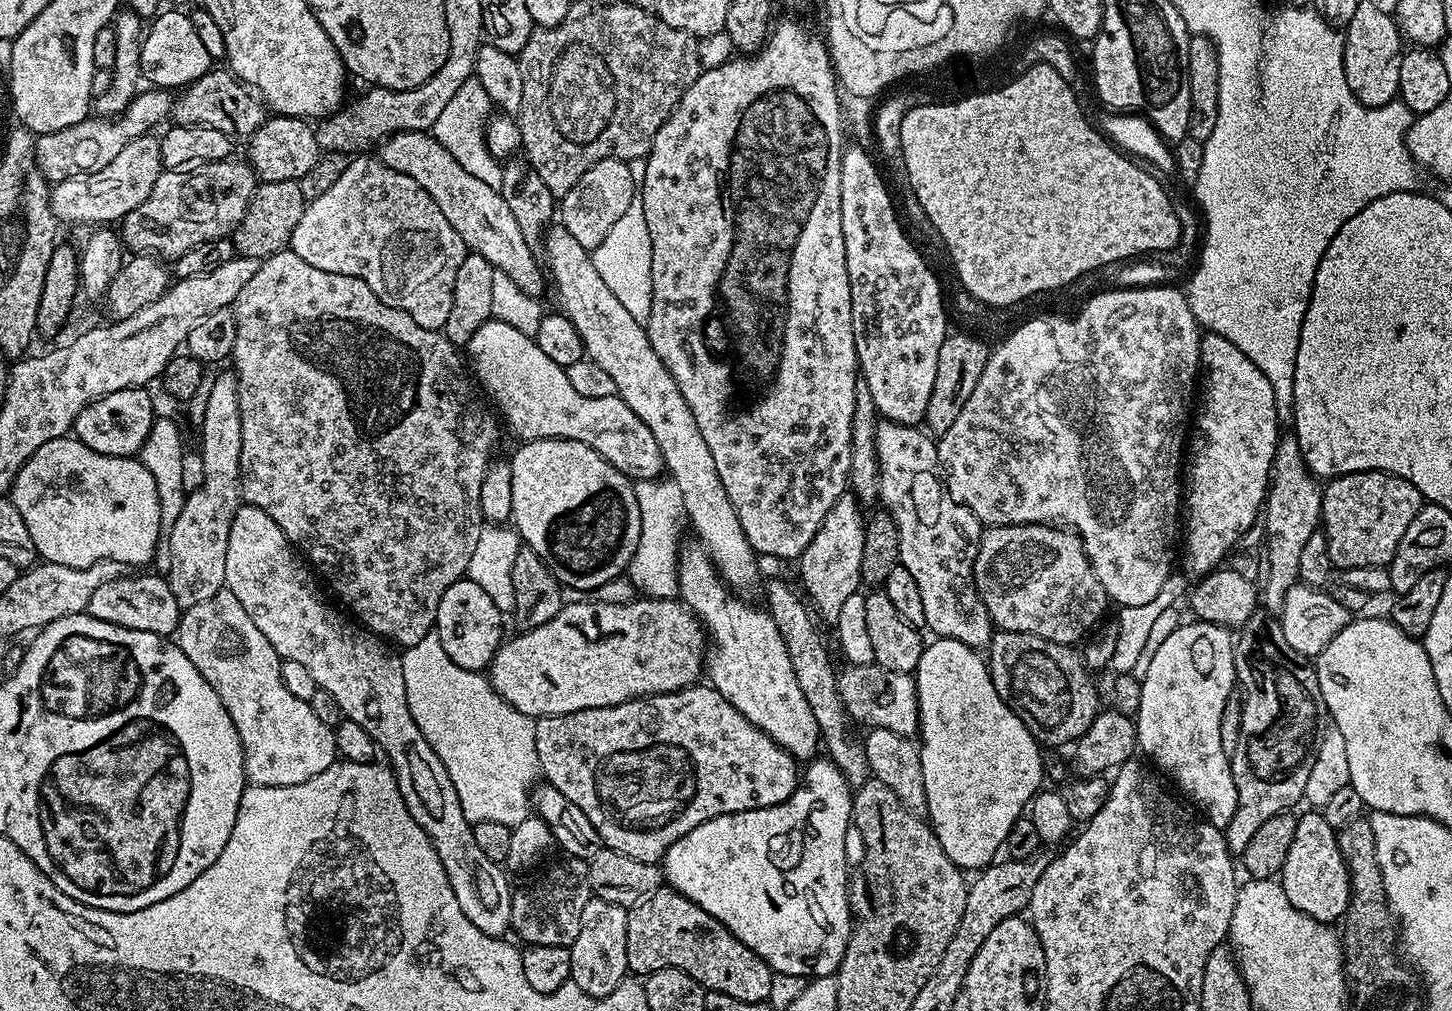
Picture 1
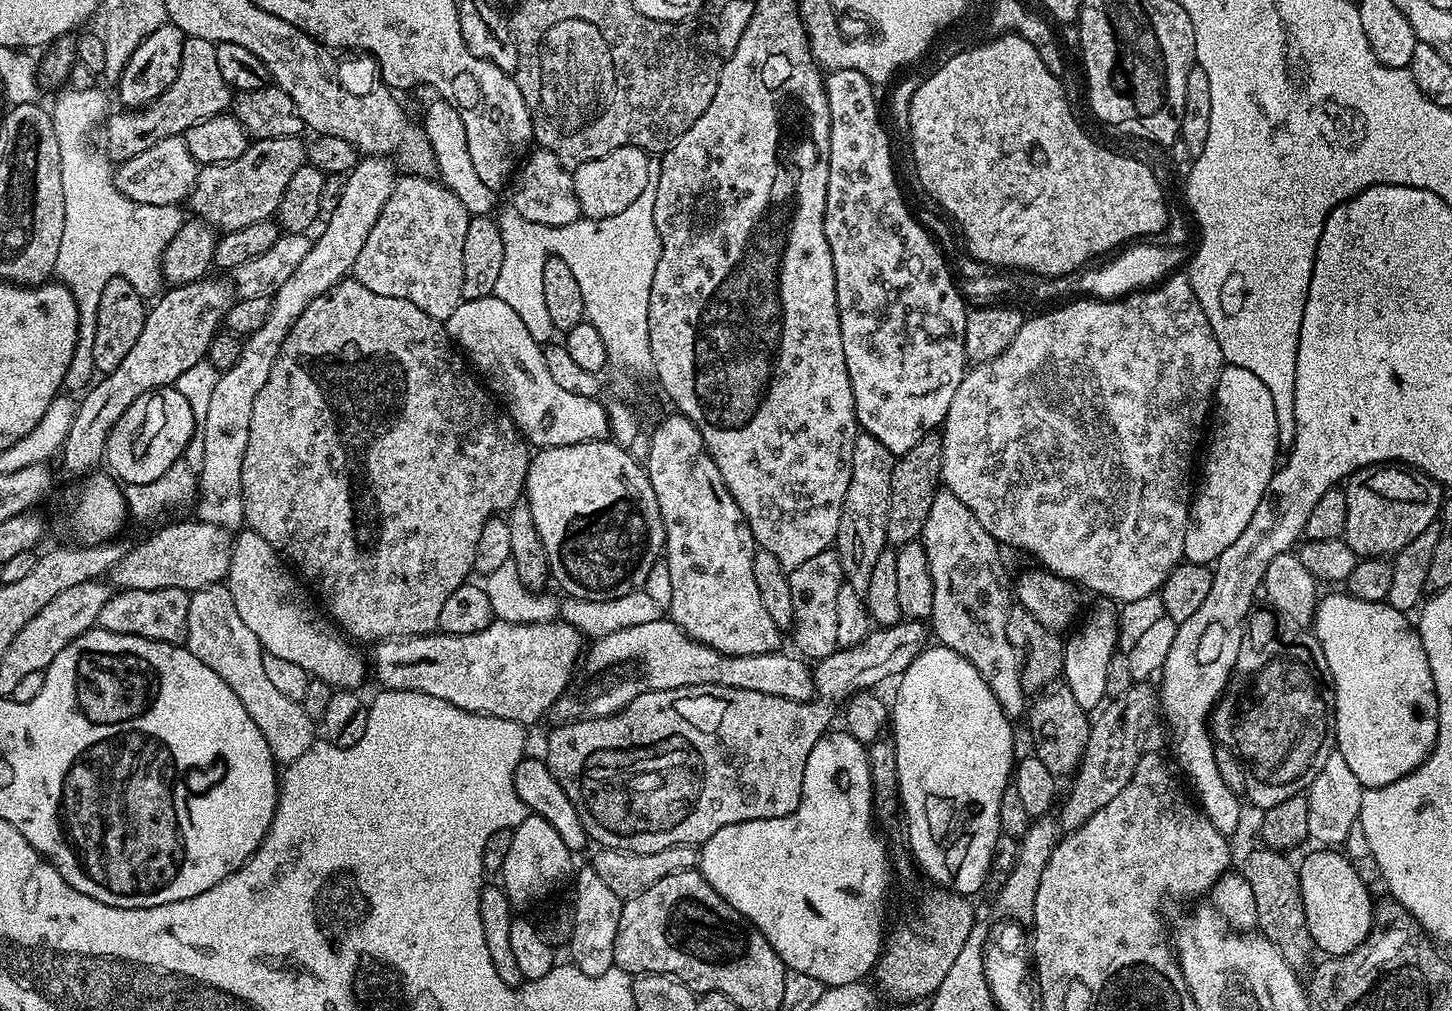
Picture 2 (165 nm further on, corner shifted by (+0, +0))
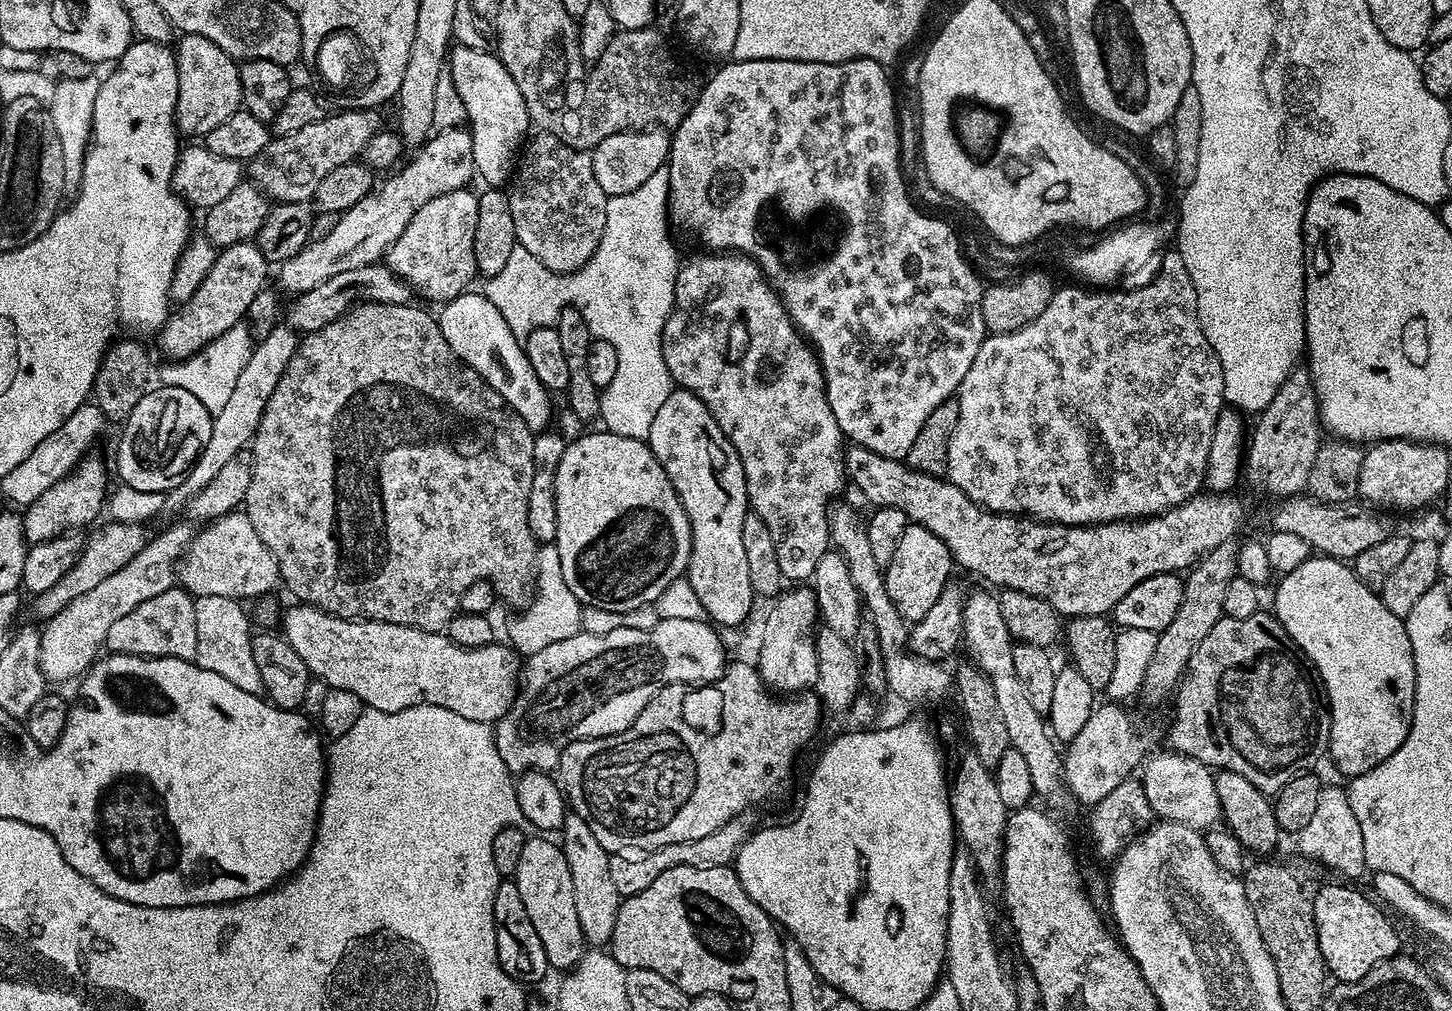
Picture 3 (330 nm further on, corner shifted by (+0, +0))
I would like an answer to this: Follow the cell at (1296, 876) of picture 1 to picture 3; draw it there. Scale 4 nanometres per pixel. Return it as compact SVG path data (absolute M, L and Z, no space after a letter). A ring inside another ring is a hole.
M1328 884L1325 888L1318 889L1316 896L1314 892L1311 897L1312 913L1318 930L1318 946L1322 950L1324 966L1328 969L1333 981L1341 984L1358 982L1366 978L1366 974L1374 970L1378 962L1389 960L1401 951L1400 936L1396 933L1395 926L1388 921L1389 913L1375 899L1372 900L1367 900L1358 889L1347 888L1344 884Z

